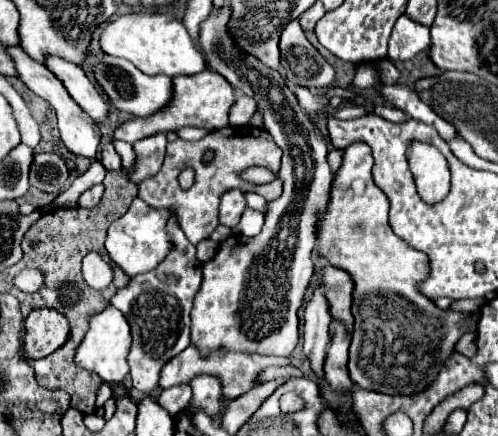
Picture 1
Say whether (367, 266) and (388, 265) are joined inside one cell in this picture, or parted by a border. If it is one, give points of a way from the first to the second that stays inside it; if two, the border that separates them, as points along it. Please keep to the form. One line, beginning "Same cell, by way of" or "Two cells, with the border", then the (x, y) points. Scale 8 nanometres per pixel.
Same cell, by way of (378, 268)

